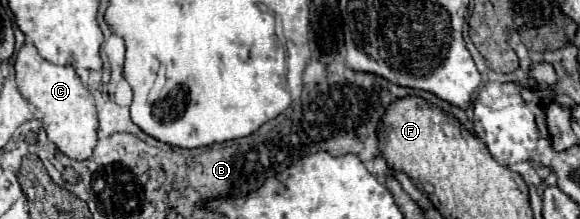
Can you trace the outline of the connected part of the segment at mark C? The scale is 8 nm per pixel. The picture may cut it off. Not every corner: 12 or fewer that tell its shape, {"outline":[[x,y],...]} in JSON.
{"outline":[[16,53],[16,85],[48,139],[92,155],[98,113],[72,67]]}

